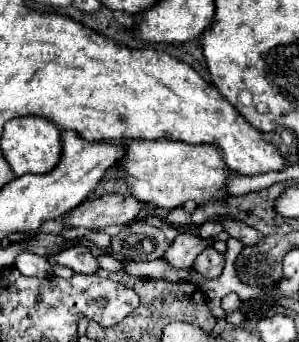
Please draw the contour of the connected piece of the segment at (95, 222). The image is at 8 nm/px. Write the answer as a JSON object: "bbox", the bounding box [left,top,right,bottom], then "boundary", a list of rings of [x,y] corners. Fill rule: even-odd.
{"bbox":[64,194,146,228],"boundary":[[[106,194],[96,200],[86,200],[64,216],[64,224],[74,228],[106,228],[110,224],[130,224],[146,204],[132,194]]]}

